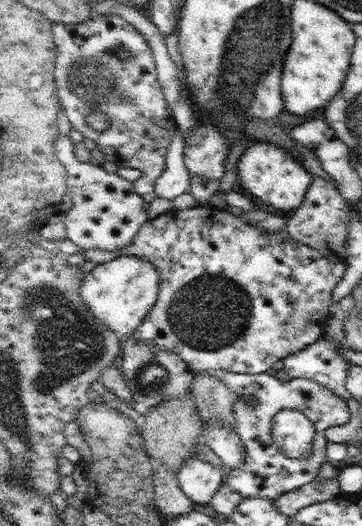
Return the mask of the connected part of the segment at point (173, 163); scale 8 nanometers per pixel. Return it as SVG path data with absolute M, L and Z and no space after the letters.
M176 127L171 143L166 152L166 167L155 181L155 194L163 199L173 201L176 197L191 189L188 168L184 163L185 139Z

